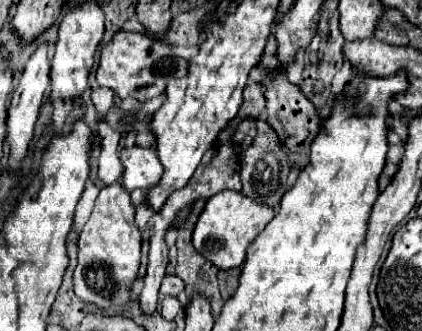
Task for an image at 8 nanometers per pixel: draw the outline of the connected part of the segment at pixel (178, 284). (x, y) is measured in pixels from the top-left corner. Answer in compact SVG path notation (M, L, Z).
M165 276L163 284L161 284L161 294L163 296L179 296L183 292L185 284L179 276Z

